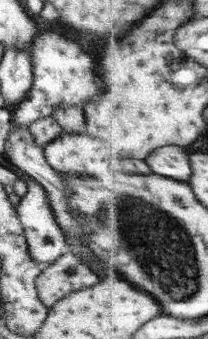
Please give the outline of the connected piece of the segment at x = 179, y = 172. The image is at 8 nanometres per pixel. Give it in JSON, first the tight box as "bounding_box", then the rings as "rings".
{"bounding_box":[146,145,192,183],"rings":[[[175,145],[165,146],[153,152],[146,161],[149,162],[154,174],[189,183],[192,168],[189,164],[189,152],[183,150],[186,149]]]}

